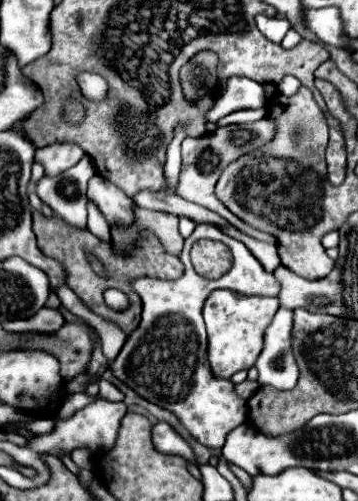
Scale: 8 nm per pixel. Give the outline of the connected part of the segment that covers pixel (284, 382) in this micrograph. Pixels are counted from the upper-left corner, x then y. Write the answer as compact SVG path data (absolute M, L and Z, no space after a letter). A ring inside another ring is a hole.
M277 310L265 332L263 350L255 362L255 368L259 370L259 384L269 384L277 390L291 390L297 384L299 370L291 352L291 326L293 312Z

